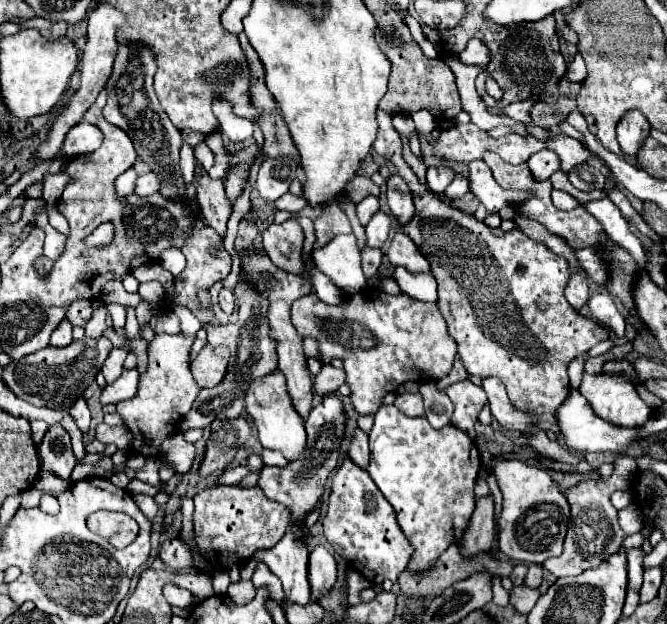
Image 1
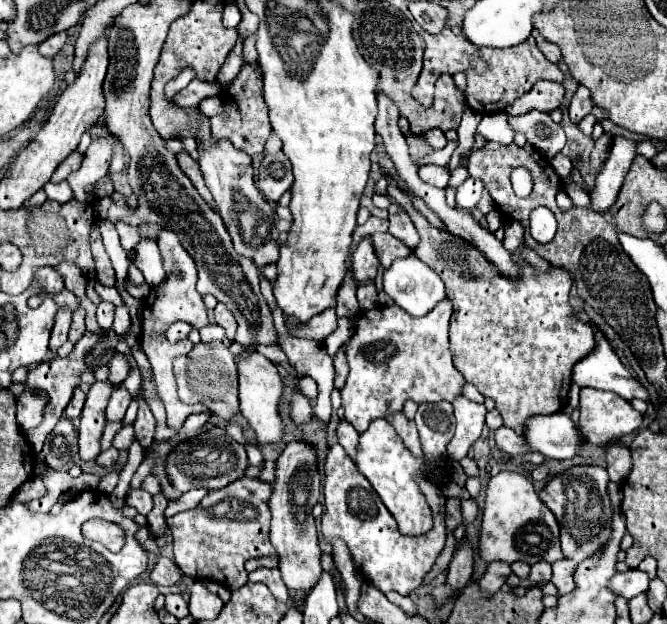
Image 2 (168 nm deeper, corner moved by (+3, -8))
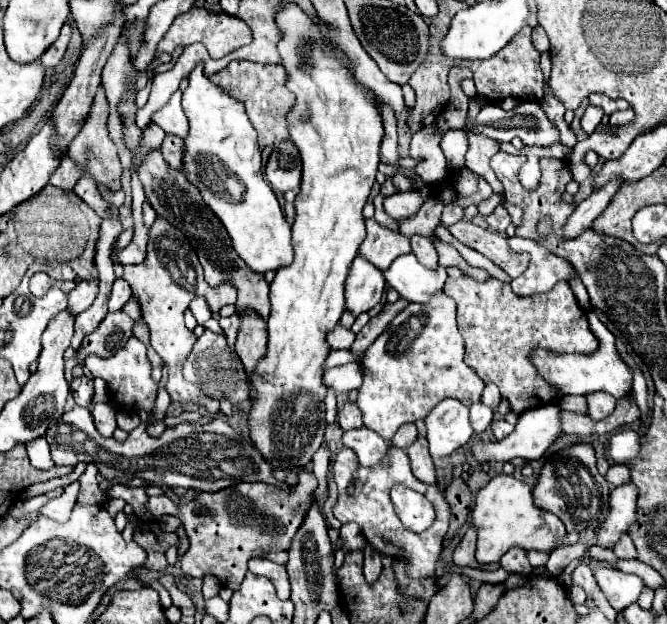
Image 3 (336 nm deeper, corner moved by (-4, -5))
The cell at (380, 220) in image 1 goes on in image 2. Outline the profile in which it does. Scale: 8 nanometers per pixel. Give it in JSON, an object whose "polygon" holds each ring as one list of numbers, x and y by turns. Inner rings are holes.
{"polygon":[[368,236,362,238,362,242,352,252,350,270,352,270,356,286,366,284,366,282,374,282,376,270,378,270,378,260,376,260,376,254,372,248,372,240]]}

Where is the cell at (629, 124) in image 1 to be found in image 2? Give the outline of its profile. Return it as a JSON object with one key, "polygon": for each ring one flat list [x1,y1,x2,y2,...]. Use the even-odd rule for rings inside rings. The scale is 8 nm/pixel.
{"polygon":[[622,136,614,138,610,154,608,154,606,162,602,164,600,172,596,174,594,188,590,190,590,206,588,208,592,212,598,212,598,214,606,212,614,204,634,156,636,156,634,140,628,140]]}

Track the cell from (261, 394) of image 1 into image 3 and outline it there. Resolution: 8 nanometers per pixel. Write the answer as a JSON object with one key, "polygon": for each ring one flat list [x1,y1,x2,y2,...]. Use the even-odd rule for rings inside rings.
{"polygon":[[241,315,235,351,243,361,247,375,253,375,257,363,267,353,267,329,257,315]]}

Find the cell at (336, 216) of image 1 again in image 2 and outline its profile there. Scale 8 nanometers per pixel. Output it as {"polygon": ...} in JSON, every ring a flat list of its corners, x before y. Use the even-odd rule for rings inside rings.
{"polygon":[[371,216,364,225,356,226,352,235,354,244,358,244,363,237,377,232,388,232,388,220,382,220,382,218]]}

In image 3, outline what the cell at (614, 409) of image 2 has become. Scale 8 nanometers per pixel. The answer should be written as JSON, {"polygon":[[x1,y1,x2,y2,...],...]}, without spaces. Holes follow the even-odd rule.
{"polygon":[[595,391,595,393,587,395,587,409,589,409,589,417,593,421,605,421,615,411,615,405,617,405,617,399,609,393]]}

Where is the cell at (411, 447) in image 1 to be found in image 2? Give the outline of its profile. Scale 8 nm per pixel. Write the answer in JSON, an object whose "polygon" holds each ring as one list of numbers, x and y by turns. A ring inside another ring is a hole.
{"polygon":[[374,420,366,432,360,434,358,452,354,458,356,468,370,480,378,496,382,498,384,506,390,510,398,528,404,536,422,536,432,528,432,510,420,492,418,484,414,482,416,474,426,474,428,466,424,458,414,458,410,450,402,444,400,436,386,420]]}

